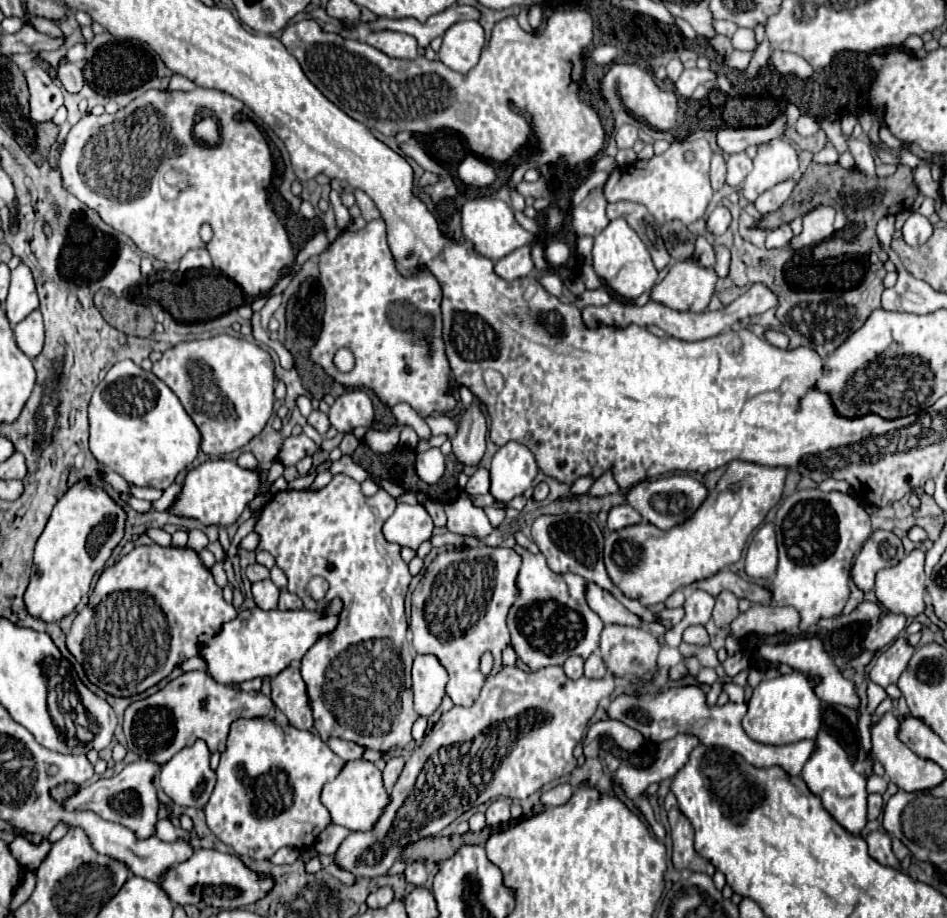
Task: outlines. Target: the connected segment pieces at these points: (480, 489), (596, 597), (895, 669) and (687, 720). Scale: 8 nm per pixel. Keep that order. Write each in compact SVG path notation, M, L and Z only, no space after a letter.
M479 467L475 471L475 475L469 479L469 483L465 485L465 493L467 495L485 495L485 493L489 493L489 471Z
M587 581L587 591L585 591L587 605L601 617L603 623L619 623L619 625L633 625L633 627L649 627L655 635L663 635L665 629L659 623L645 625L637 615L633 615L629 609L625 609L609 591L601 589L599 585Z
M897 637L887 649L883 649L877 655L877 661L869 673L871 681L881 687L897 683L899 675L905 671L907 663L909 663L913 651L915 651L915 647L911 647L905 637Z
M697 685L689 687L671 687L661 693L647 693L647 695L617 695L607 705L607 717L621 721L633 729L637 729L647 741L663 743L673 739L677 733L695 735L703 745L725 747L729 751L739 753L755 767L773 767L779 765L789 775L799 775L805 761L811 757L815 743L813 741L799 741L791 745L763 745L749 739L741 725L742 718L747 713L745 703L727 703L727 705L707 705L707 697Z

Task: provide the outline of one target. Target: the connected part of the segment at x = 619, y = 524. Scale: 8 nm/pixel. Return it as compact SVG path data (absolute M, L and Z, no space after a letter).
M617 505L609 511L609 519L607 519L607 527L611 531L617 531L617 529L623 529L623 527L629 527L629 525L637 525L641 523L643 517L631 507L631 505Z

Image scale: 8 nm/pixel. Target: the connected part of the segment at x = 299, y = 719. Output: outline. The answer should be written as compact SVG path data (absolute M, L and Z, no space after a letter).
M299 663L289 665L271 679L271 699L289 723L297 729L313 729L313 715L309 709L307 689L299 673Z

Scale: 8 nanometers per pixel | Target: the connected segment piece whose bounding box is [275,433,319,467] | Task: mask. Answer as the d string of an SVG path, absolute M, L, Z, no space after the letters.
M297 435L297 437L287 437L275 457L275 461L283 463L283 467L291 467L291 465L297 465L297 461L301 461L305 455L315 455L317 453L317 445L305 435Z

